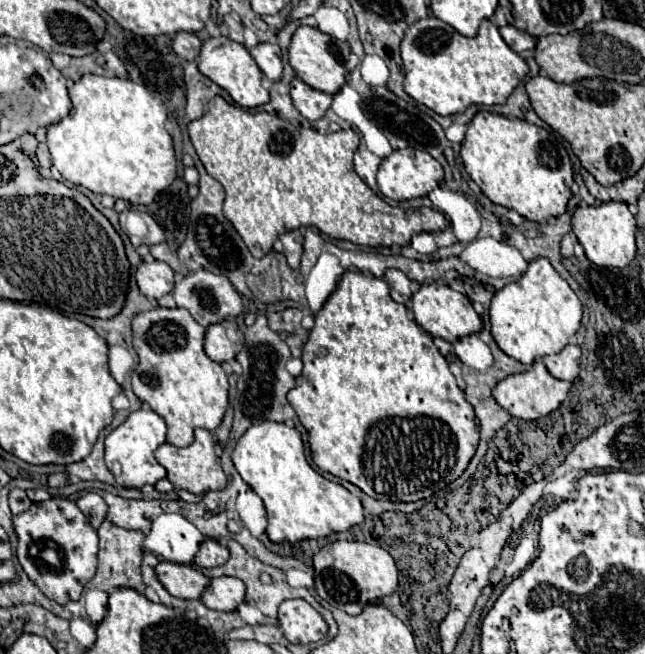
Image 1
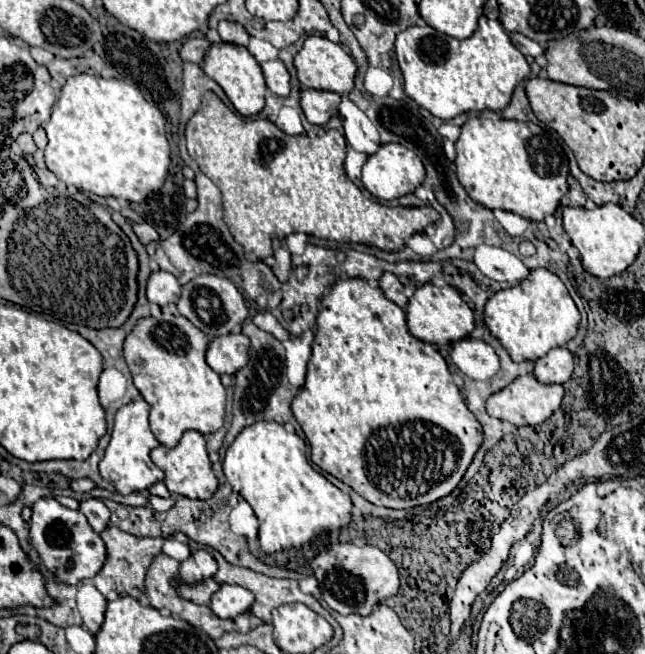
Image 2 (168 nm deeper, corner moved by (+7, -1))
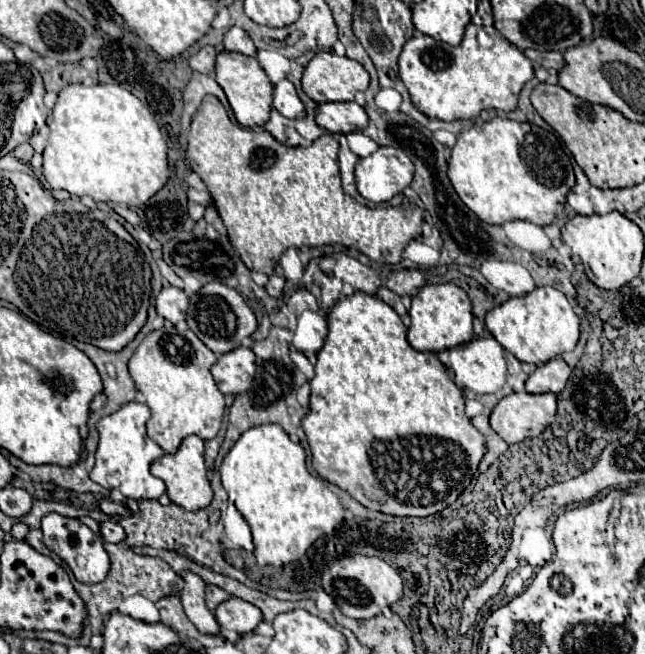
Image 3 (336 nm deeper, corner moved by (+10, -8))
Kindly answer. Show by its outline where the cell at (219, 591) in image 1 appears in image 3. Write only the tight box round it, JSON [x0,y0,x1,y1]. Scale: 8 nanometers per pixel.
[214,597,262,635]

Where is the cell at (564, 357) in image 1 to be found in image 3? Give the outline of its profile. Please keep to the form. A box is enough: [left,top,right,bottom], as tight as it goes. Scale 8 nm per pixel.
[526,359,570,393]

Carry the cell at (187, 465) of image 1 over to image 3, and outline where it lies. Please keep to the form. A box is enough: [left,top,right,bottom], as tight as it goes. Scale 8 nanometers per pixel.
[150,435,212,511]

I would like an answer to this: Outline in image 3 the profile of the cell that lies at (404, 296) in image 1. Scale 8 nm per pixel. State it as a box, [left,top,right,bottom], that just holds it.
[376,287,406,317]

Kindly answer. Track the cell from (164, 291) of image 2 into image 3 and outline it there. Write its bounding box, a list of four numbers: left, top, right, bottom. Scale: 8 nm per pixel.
[154,285,188,323]

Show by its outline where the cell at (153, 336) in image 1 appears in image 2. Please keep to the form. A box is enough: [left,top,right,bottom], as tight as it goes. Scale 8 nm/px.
[125,316,225,448]

